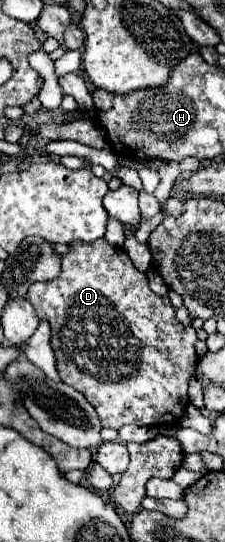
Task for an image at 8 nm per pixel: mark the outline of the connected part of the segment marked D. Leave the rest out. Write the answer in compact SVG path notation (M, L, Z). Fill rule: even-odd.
M104 238L90 244L70 244L70 252L62 256L60 276L34 282L34 286L28 288L28 300L38 318L50 322L52 348L62 380L86 396L96 408L104 428L118 430L126 424L166 428L182 418L186 410L182 394L188 390L188 380L198 360L194 352L194 342L198 340L196 330L192 326L184 328L182 322L178 322L168 296L158 296L150 290L146 274L134 268L122 248L108 246Z

